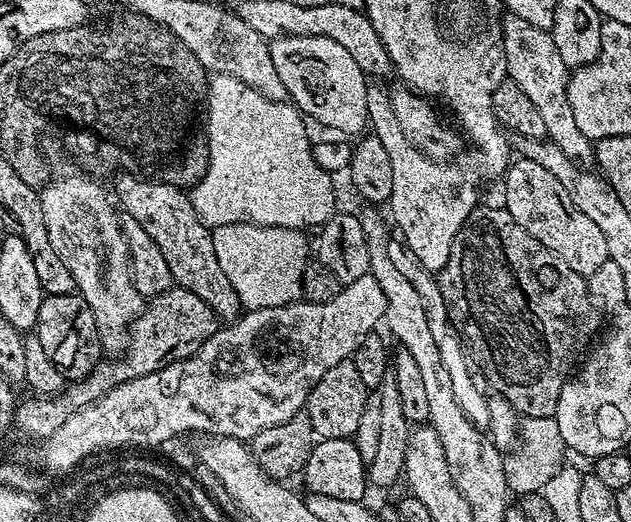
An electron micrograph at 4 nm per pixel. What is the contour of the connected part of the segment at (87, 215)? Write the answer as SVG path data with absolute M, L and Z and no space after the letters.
M65 176L62 180L56 180L56 178L50 179L48 183L40 189L39 197L41 200L41 213L43 214L43 226L47 230L47 238L51 242L51 250L55 250L55 254L59 254L59 258L65 263L67 270L71 270L76 291L79 293L81 299L87 302L87 306L95 318L95 326L97 327L98 333L100 333L102 337L109 336L112 332L124 333L129 325L132 324L133 319L136 318L137 313L141 311L143 298L139 294L139 290L135 290L135 286L133 285L133 269L131 267L129 243L125 238L125 231L122 229L122 223L119 221L119 217L117 218L116 214L113 213L114 205L111 203L111 200L111 205L109 205L109 200L105 197L104 190L101 189L95 181L88 180L85 176Z

